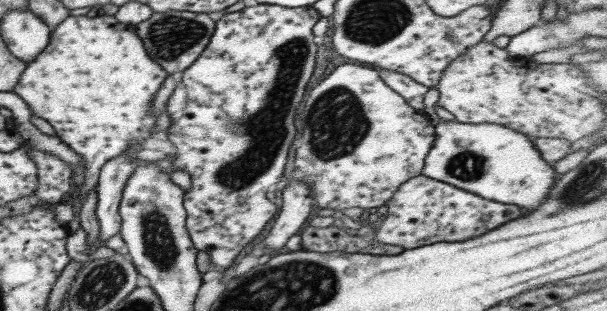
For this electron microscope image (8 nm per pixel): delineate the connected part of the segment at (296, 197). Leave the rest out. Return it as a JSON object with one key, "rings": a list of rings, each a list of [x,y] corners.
{"rings":[[[302,181],[290,182],[282,189],[282,205],[278,216],[272,222],[270,232],[259,246],[265,248],[264,253],[276,252],[285,247],[285,242],[292,235],[297,235],[303,222],[310,216],[314,207],[314,198],[310,188]]]}

